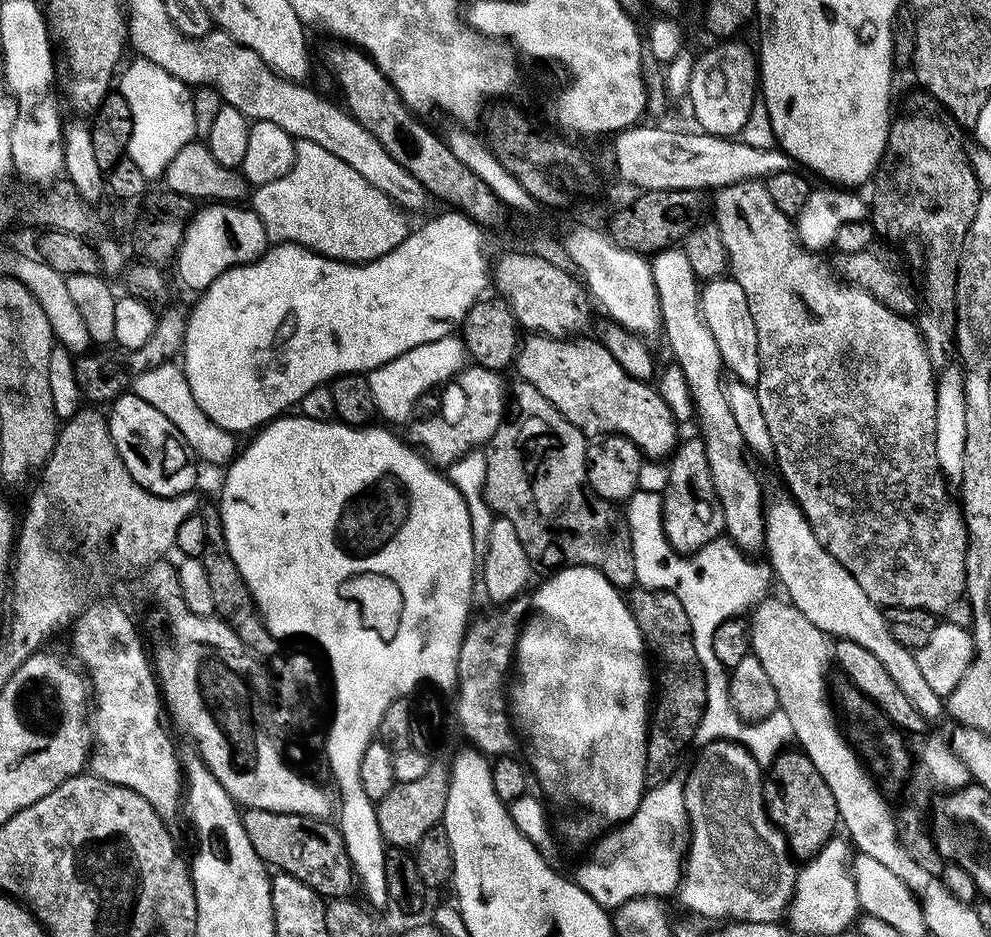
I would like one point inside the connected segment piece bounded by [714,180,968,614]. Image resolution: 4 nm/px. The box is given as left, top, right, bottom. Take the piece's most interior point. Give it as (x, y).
(857, 452)

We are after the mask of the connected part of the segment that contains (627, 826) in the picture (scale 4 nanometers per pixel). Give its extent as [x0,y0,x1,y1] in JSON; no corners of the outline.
[575,778,689,910]

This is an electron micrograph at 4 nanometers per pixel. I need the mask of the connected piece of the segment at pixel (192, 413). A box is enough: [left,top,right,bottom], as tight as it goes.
[130,363,237,466]

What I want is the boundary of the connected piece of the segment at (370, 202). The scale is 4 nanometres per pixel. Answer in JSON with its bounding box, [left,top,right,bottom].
[252,139,408,263]

